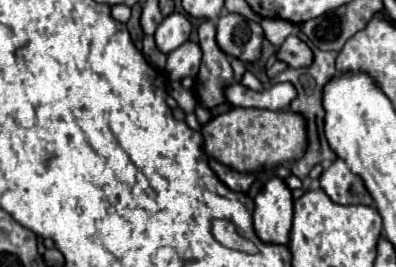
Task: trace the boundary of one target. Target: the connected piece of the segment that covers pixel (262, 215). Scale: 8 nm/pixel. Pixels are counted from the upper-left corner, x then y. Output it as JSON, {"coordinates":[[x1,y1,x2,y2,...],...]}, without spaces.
{"coordinates":[[269,177,255,195,253,227,265,243,287,243,293,219,291,189,281,177]]}

